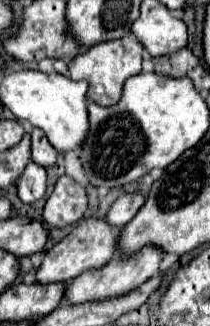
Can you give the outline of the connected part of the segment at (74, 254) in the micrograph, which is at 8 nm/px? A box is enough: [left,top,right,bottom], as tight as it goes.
[36,216,120,284]

